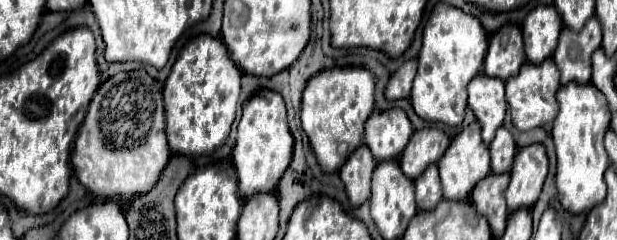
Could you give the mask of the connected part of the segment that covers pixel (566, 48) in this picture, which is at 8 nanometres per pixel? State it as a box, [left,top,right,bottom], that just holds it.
[553,17,601,85]

